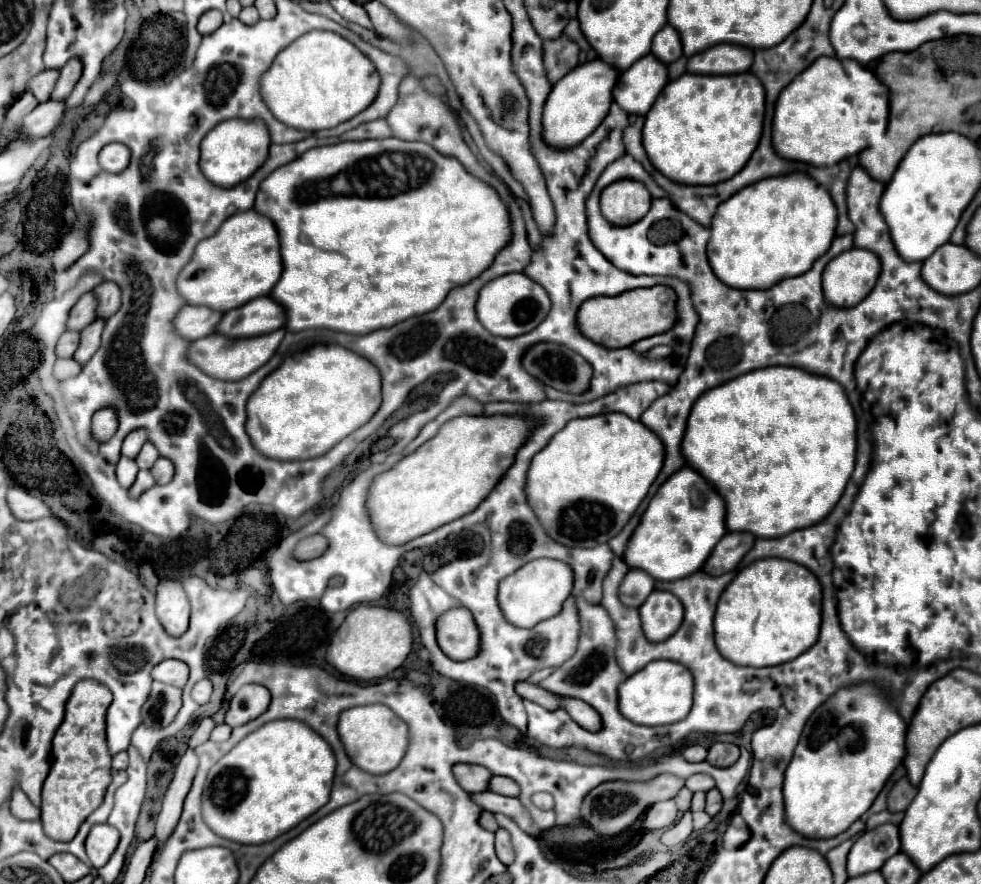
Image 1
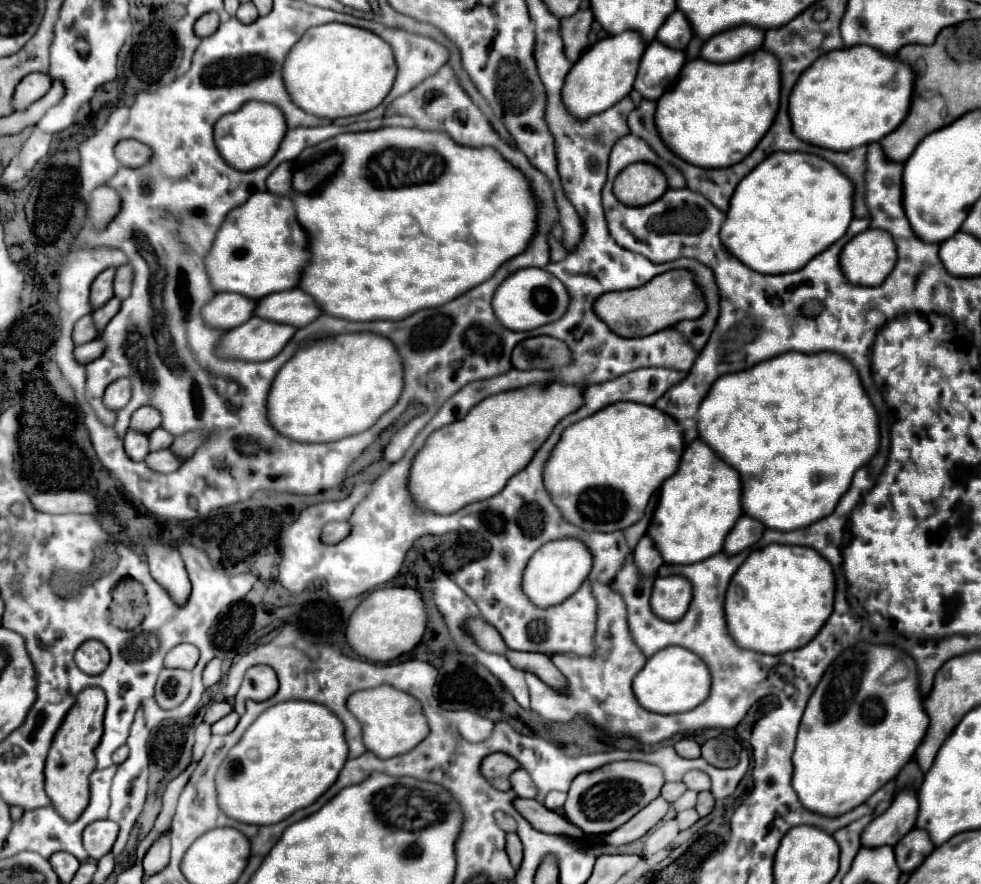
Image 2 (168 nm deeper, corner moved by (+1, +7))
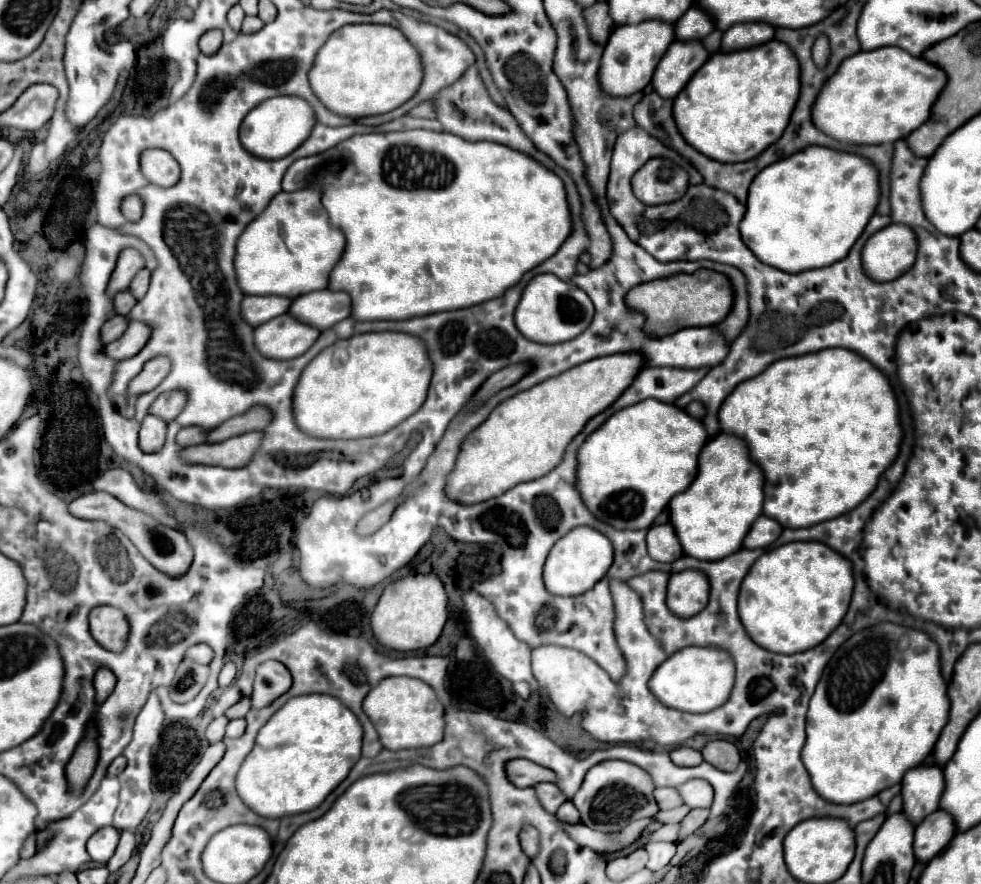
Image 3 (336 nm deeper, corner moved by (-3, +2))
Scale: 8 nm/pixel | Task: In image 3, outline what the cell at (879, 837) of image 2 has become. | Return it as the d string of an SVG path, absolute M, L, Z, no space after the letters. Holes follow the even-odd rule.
M914 767L902 779L902 813L912 825L920 825L938 809L944 779L940 767Z

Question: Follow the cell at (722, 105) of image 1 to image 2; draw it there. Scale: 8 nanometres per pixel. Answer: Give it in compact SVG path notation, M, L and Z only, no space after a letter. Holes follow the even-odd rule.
M756 50L754 54L746 54L746 58L714 64L702 62L702 58L690 60L674 88L670 88L660 100L656 108L656 126L668 146L682 156L682 160L702 166L702 168L722 168L732 166L746 158L756 144L764 138L768 128L772 126L778 112L778 58L766 54L766 50Z

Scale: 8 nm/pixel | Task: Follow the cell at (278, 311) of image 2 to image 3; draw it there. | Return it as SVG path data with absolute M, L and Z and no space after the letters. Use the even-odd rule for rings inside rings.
M322 289L296 297L290 303L288 313L310 327L324 331L334 323L350 317L350 303L346 293L332 293L328 289Z

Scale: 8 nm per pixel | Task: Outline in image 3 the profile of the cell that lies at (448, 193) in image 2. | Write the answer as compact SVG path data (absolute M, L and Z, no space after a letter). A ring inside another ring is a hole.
M414 129L414 131L396 131L396 133L368 133L368 135L354 135L346 141L342 141L336 149L324 153L324 155L314 155L314 157L304 157L294 161L282 181L284 191L298 191L308 185L308 181L324 173L324 163L328 159L342 159L344 169L340 175L324 175L324 199L322 205L328 211L330 223L340 229L346 237L346 249L338 263L334 265L328 281L330 291L346 291L352 299L352 319L356 321L402 321L402 319L412 319L428 313L438 313L438 311L450 311L450 309L462 309L470 307L474 303L482 303L486 299L502 295L506 287L512 287L522 279L522 275L530 269L534 269L538 263L546 261L558 247L564 243L564 239L570 235L570 211L566 203L566 193L562 181L542 167L540 163L534 163L524 153L518 153L506 145L492 143L492 141L478 141L470 143L464 141L452 133L436 133L436 131L426 131L426 129Z

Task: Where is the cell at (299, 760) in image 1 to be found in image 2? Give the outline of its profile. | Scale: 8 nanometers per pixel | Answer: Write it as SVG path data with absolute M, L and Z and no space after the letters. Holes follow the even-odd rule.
M288 700L268 708L242 736L242 740L228 752L226 762L218 768L216 788L220 808L234 820L266 826L288 818L292 812L306 808L318 800L338 778L348 758L348 744L344 738L344 724L322 704L308 700Z

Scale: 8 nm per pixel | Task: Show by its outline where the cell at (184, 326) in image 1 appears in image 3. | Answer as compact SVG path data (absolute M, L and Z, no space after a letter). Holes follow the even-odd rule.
M246 295L242 299L242 305L240 305L240 317L250 327L258 327L260 323L266 323L266 321L286 313L288 305L290 305L290 299L282 299L282 297L252 297L252 295Z

